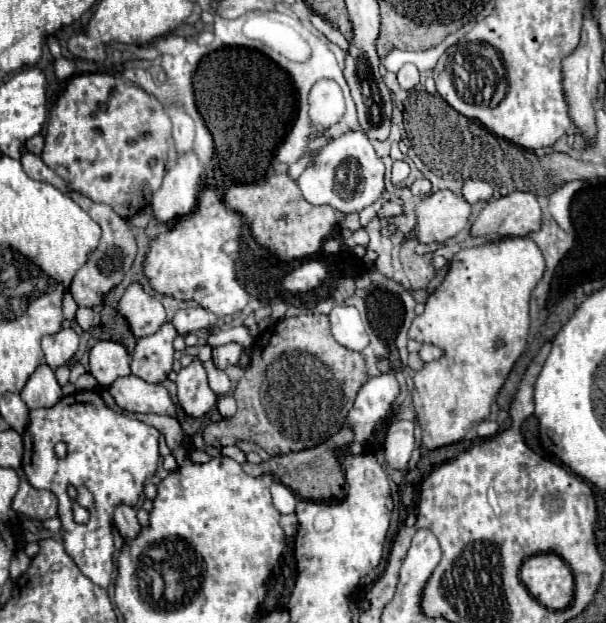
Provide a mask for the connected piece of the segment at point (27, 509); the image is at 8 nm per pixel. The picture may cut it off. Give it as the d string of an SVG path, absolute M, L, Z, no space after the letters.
M22 468L17 470L20 476L20 490L12 500L12 508L28 518L34 520L46 520L56 516L56 498L54 494L46 492L46 490L34 490L26 478Z

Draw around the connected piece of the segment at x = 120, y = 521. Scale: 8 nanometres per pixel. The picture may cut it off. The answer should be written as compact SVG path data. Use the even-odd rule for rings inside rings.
M124 504L118 506L114 512L114 526L124 540L134 540L142 532L142 526L136 518L136 510L132 506L124 506Z

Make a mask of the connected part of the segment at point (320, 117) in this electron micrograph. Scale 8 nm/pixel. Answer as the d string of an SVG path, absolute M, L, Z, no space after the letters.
M320 80L310 90L310 118L314 124L330 126L344 114L344 96L334 80Z

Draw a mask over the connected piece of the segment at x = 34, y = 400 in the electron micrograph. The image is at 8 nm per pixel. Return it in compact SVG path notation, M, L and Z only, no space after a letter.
M46 364L38 366L28 378L20 396L30 410L54 406L62 398L62 388L54 376L54 370L50 370L50 366Z

